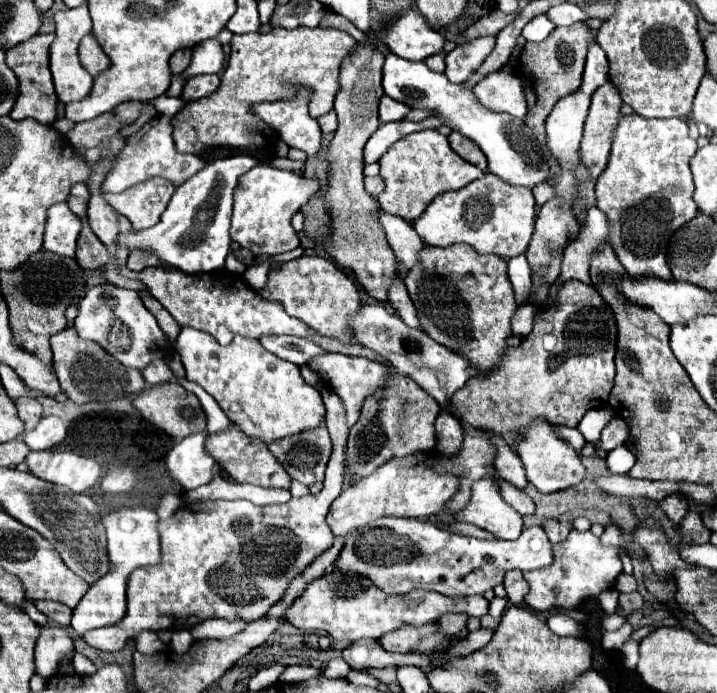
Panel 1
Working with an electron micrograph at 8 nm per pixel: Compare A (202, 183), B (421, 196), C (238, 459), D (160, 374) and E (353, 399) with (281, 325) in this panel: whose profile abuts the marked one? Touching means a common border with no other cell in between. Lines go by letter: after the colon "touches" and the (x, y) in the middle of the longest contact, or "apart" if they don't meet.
A: touches (193, 273)
B: apart
C: apart
D: apart
E: touches (360, 357)

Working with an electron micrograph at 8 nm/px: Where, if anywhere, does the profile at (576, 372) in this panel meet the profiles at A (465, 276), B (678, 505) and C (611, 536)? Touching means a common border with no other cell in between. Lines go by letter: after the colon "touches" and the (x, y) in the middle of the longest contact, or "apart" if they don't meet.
A: touches (494, 368)
B: apart
C: apart

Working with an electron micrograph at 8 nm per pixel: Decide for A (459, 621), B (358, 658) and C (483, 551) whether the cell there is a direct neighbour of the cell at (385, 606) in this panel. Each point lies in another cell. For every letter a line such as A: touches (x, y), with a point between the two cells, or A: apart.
A: touches (452, 612)
B: touches (363, 638)
C: touches (403, 593)

